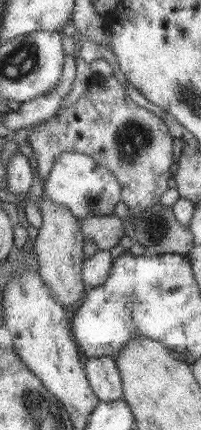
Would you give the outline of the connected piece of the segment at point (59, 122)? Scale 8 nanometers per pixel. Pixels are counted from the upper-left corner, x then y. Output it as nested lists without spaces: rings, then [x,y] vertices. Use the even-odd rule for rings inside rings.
[[[93,74],[87,88],[69,110],[60,109],[30,130],[28,146],[36,158],[41,181],[47,178],[55,158],[71,152],[93,158],[115,176],[121,186],[121,202],[127,206],[129,214],[139,217],[147,207],[159,203],[163,191],[168,189],[167,182],[175,165],[172,154],[174,138],[163,120],[133,103],[113,76],[102,78]]]

